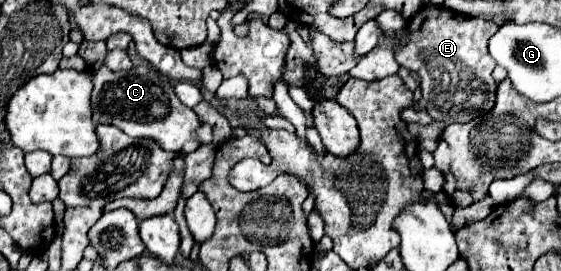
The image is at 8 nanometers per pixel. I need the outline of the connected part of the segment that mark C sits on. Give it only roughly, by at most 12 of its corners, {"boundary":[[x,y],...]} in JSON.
{"boundary":[[148,65],[92,73],[94,123],[198,149],[196,113]]}

